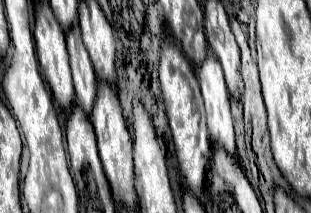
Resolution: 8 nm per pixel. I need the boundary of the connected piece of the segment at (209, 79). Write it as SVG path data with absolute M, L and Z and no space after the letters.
M212 52L206 56L202 66L196 70L204 106L206 106L206 120L208 120L208 134L210 142L228 150L228 154L236 156L234 144L234 128L232 128L232 114L230 114L230 96L224 82L224 72L220 70L220 62L212 58Z

